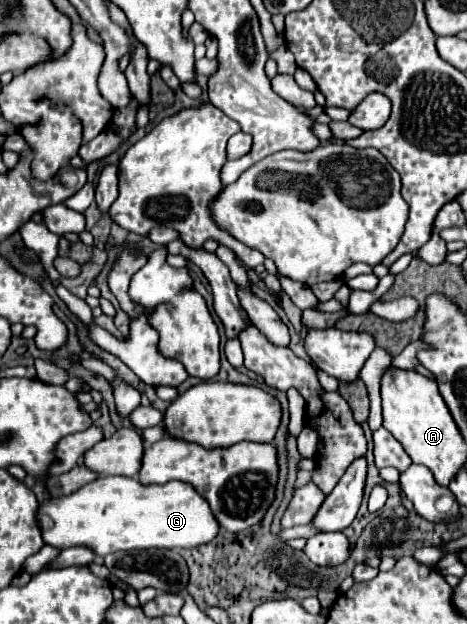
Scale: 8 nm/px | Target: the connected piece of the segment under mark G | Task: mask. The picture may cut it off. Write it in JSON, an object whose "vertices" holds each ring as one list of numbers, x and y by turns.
{"vertices":[[98,477,76,493,50,499,40,505,38,521,48,545,64,549,86,545,98,557,130,549,194,549,212,541,220,523,212,515,208,501,184,481,164,485,142,485,134,477]]}

